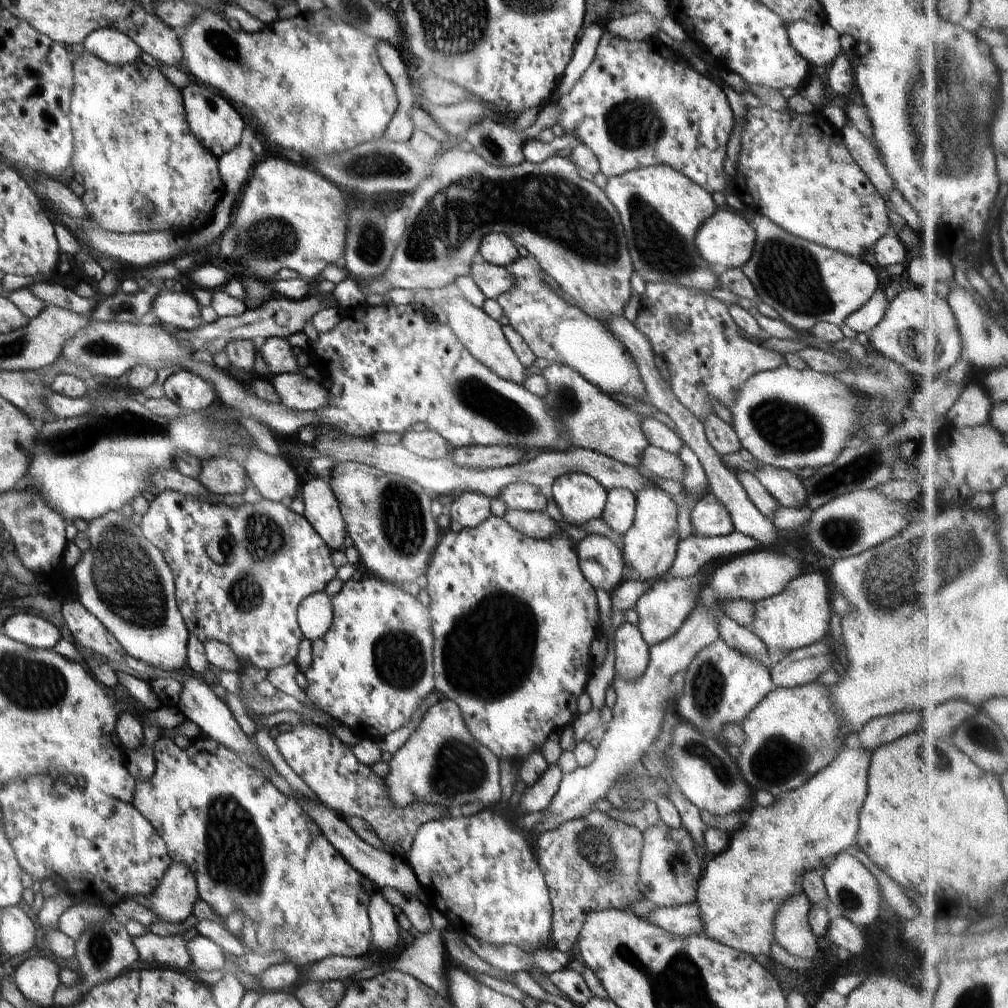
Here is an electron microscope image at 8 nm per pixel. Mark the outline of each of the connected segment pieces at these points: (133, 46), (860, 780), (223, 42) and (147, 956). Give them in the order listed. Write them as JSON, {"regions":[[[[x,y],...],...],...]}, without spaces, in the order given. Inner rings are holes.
{"regions":[[[[114,29],[92,31],[83,40],[83,52],[113,65],[147,59],[141,48],[128,36]]],[[[857,742],[848,743],[838,756],[806,784],[786,792],[772,805],[756,805],[753,810],[739,813],[744,828],[730,834],[727,849],[704,864],[697,888],[696,902],[703,922],[703,934],[734,950],[771,958],[770,947],[775,941],[774,923],[782,905],[803,890],[802,875],[808,870],[821,873],[825,862],[838,853],[857,846],[858,813],[867,795],[867,770],[871,754]]],[[[325,6],[318,12],[302,13],[294,18],[279,18],[272,25],[265,27],[264,30],[252,34],[242,30],[233,31],[228,25],[228,19],[226,20],[225,17],[210,9],[196,7],[196,12],[197,17],[193,22],[179,32],[179,41],[189,68],[188,72],[192,73],[196,80],[224,92],[234,102],[233,105],[244,115],[250,112],[259,131],[257,135],[265,142],[266,146],[274,144],[274,146],[278,146],[278,149],[298,150],[302,157],[317,157],[318,155],[341,153],[343,150],[351,149],[363,142],[379,139],[386,132],[388,123],[398,108],[398,99],[394,83],[389,80],[388,74],[378,60],[377,50],[375,49],[378,41],[369,34],[346,24],[331,8]]],[[[182,923],[182,931],[173,937],[160,937],[150,932],[131,939],[144,962],[168,964],[169,968],[186,968],[190,964],[190,955],[186,950],[187,942],[181,935],[190,926],[190,923]]]]}

